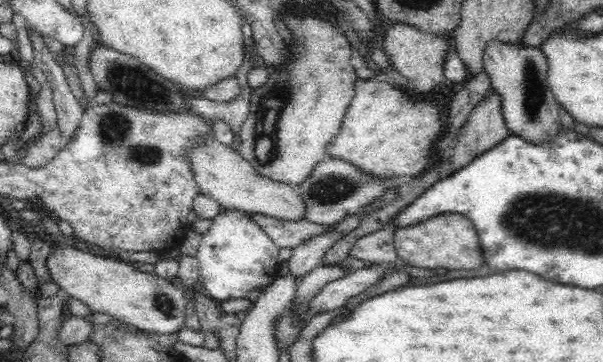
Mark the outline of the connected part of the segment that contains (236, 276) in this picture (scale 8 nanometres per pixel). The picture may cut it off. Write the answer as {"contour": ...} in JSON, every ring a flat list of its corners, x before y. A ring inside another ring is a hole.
{"contour":[[227,209,215,216,214,223,202,234,195,256,199,261,199,279,207,296,217,298,218,303,242,298,247,292,264,287,277,272,278,249,265,231,248,219,248,213]]}

